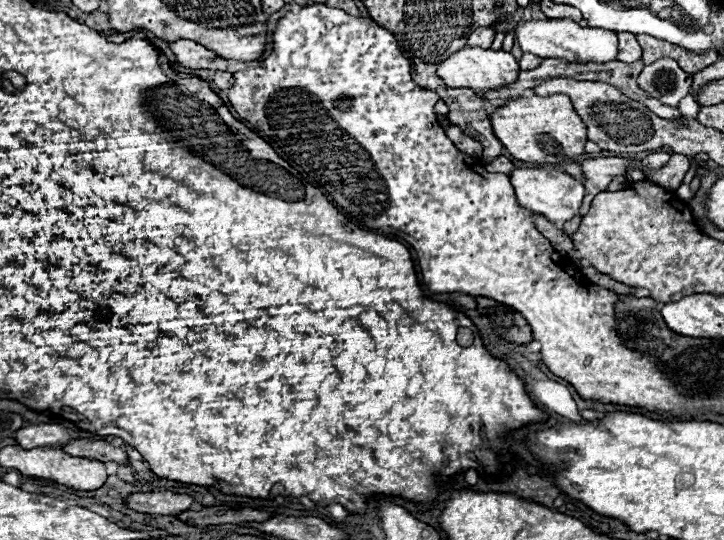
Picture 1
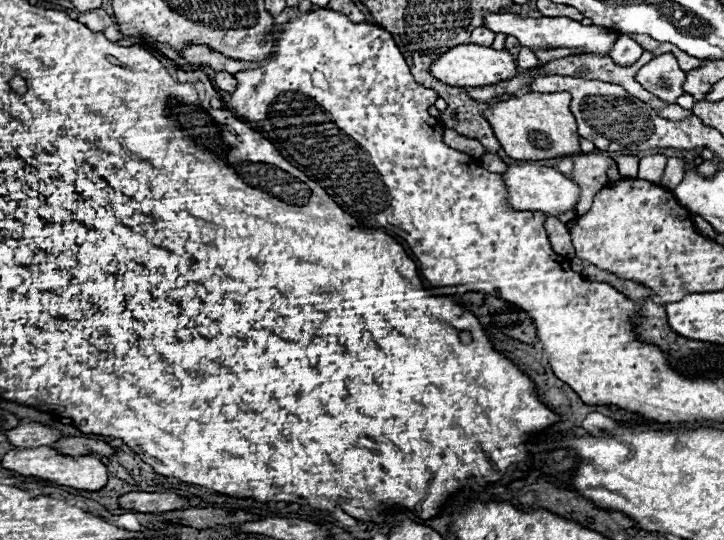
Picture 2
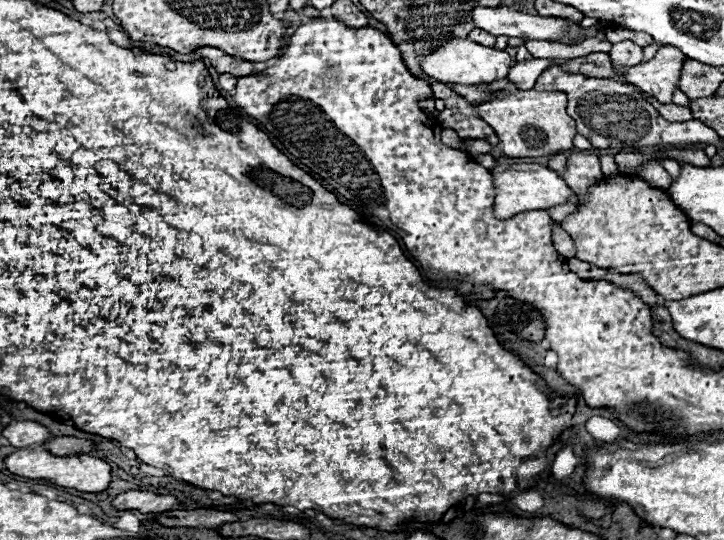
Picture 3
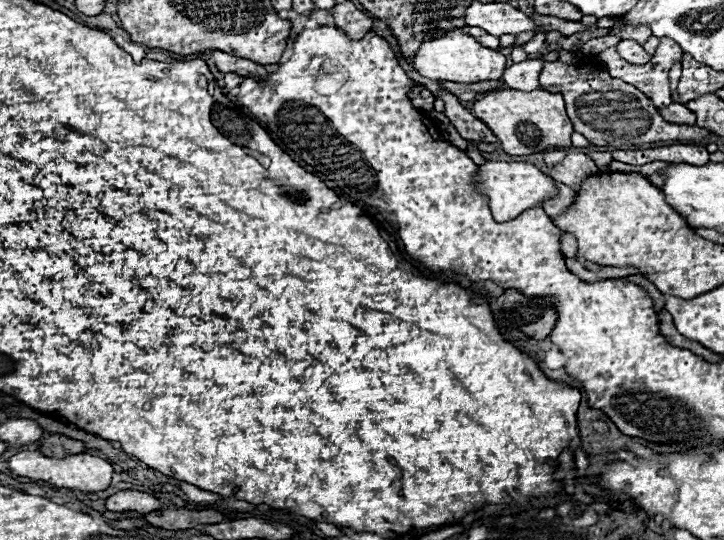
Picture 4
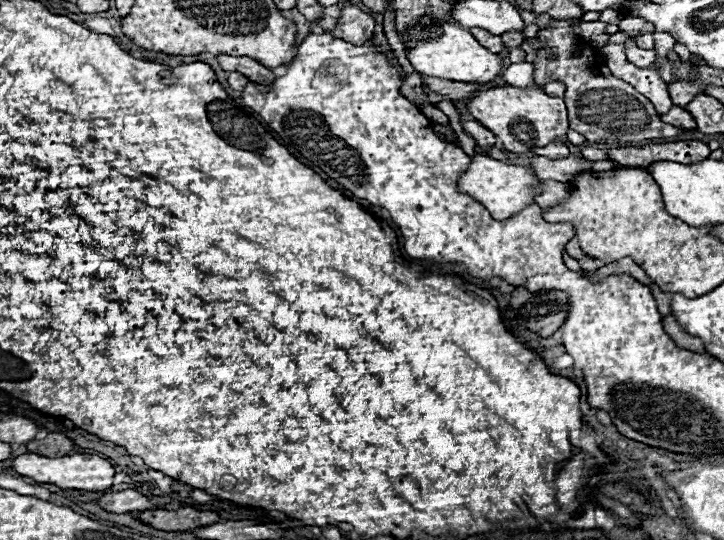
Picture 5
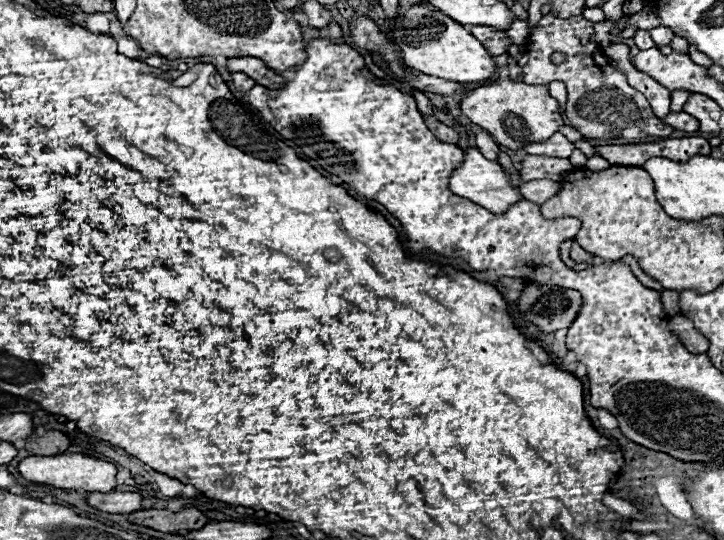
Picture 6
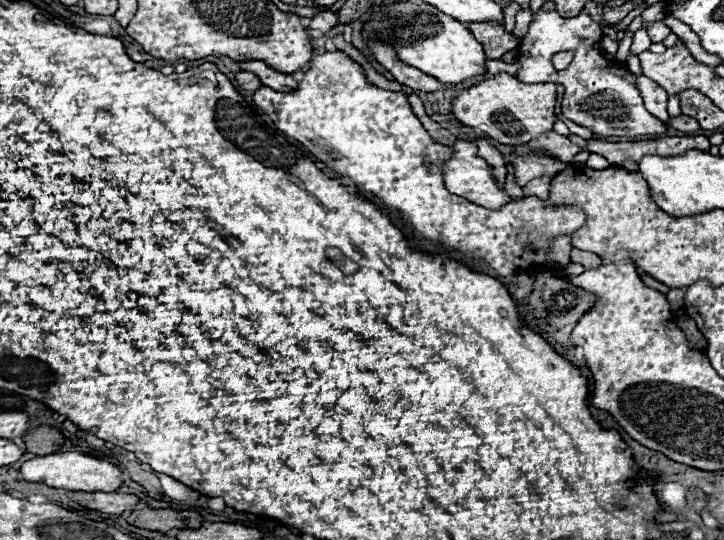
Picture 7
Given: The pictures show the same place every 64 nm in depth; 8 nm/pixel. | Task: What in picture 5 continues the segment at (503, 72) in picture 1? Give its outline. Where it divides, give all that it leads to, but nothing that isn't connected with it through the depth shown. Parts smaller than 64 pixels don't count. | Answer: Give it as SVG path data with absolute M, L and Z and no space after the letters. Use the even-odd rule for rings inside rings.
M422 16L422 20L416 25L416 30L410 34L408 48L408 60L420 72L422 76L430 78L444 78L454 82L492 82L502 72L502 58L500 54L494 54L478 44L478 40L464 28L434 20L430 16ZM416 40L416 48L414 48Z

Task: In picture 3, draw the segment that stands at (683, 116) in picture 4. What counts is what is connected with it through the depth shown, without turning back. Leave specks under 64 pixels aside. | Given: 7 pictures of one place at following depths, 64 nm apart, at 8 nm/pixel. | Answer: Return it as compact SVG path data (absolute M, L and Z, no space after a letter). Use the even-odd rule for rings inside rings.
M644 94L644 100L650 100L652 106L660 112L662 118L670 120L670 122L684 122L684 120L690 120L692 118L692 112L690 108L684 108L684 106L676 106L676 104L658 104L658 100L654 100L652 96Z

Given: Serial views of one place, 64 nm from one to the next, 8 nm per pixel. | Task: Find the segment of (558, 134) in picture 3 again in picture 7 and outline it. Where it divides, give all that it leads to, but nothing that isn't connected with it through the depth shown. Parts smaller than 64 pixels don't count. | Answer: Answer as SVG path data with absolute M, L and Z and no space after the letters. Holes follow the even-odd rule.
M498 74L496 78L488 78L488 80L478 82L472 88L460 90L452 102L452 110L454 110L454 116L462 124L472 126L472 128L480 128L486 136L498 140L500 144L522 146L536 136L552 132L554 122L558 120L558 116L554 114L554 104L556 104L556 84L524 84L512 74Z

